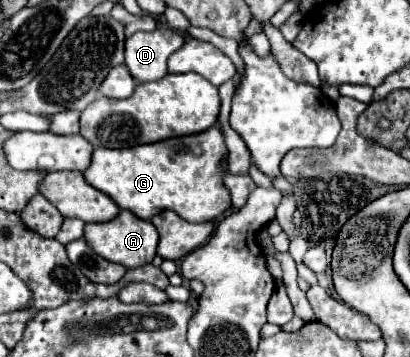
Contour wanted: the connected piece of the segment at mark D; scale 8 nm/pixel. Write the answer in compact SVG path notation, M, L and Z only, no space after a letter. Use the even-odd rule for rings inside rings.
M157 27L155 31L137 31L125 41L125 67L133 79L157 81L167 75L167 57L183 45L183 37L169 29Z

